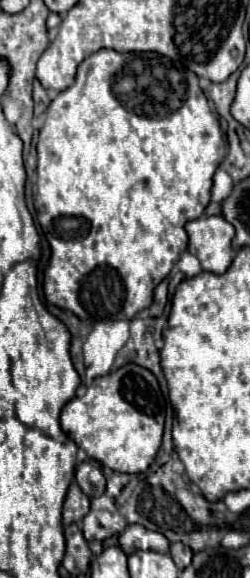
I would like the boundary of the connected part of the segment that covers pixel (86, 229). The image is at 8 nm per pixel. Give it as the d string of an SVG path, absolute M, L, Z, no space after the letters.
M100 49L88 55L76 73L76 81L58 93L58 97L50 103L44 119L44 127L40 129L40 137L36 143L38 149L38 179L36 179L36 197L34 207L38 215L38 223L42 233L50 245L50 259L44 269L44 295L48 303L72 311L82 323L96 321L132 321L138 313L150 307L154 289L158 283L172 271L180 253L188 245L188 235L184 225L192 219L198 219L208 201L212 189L212 177L218 169L222 157L226 155L226 141L220 129L218 119L214 117L206 95L198 87L198 77L186 67L176 65L172 59L160 53L118 53L114 49Z

